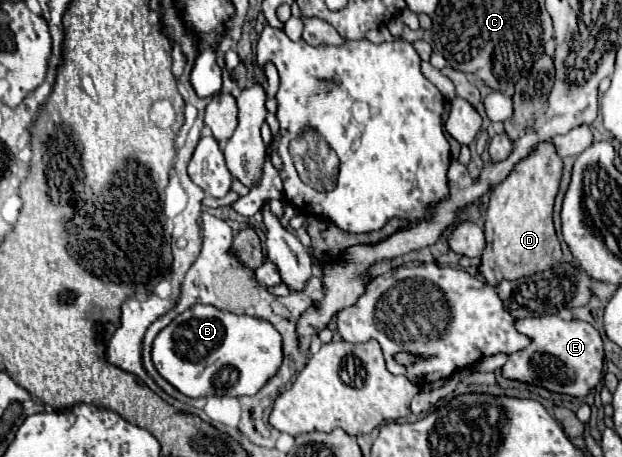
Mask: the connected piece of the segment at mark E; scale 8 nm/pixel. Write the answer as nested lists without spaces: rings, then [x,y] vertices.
[[[546,315],[518,321],[518,331],[532,337],[532,343],[526,349],[508,355],[508,361],[502,367],[504,377],[526,383],[540,383],[550,391],[568,393],[574,397],[584,397],[592,387],[600,383],[604,347],[600,333],[590,323],[576,319],[562,321],[556,315]]]

